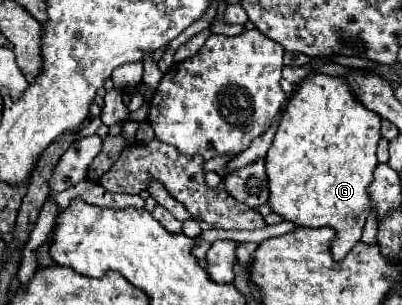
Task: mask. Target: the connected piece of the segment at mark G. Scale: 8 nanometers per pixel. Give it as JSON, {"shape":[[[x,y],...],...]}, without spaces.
{"shape":[[[310,75],[300,83],[298,93],[288,101],[286,113],[280,121],[280,127],[274,135],[272,147],[266,155],[266,173],[268,173],[268,205],[272,213],[280,215],[286,221],[292,221],[298,227],[330,227],[336,231],[332,241],[332,257],[334,261],[342,261],[346,253],[360,241],[366,215],[370,211],[368,187],[374,181],[376,147],[380,141],[380,117],[366,111],[366,107],[358,105],[354,95],[350,93],[350,85],[342,77],[330,75]]]}

